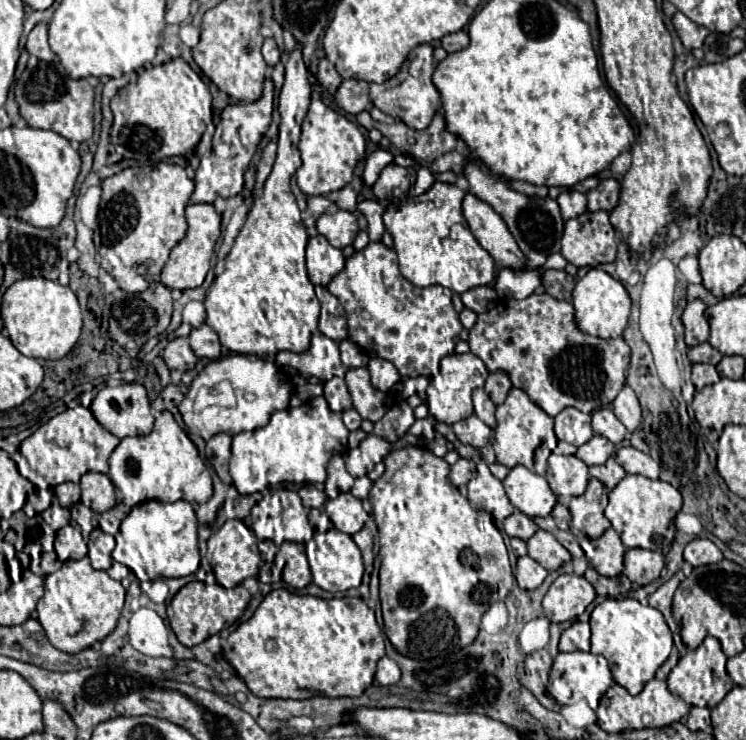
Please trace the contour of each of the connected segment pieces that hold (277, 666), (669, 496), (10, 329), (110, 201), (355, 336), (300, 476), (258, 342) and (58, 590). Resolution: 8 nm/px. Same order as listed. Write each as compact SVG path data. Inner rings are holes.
M285 589L267 593L253 617L229 635L223 649L249 691L265 699L287 699L293 689L319 691L327 697L359 697L373 683L375 665L385 654L383 629L363 599L321 599L285 593ZM267 639L273 639L277 649L267 651Z
M625 475L615 489L609 491L609 503L605 507L605 517L611 521L611 527L619 533L627 549L641 547L651 551L669 551L669 545L675 537L675 515L681 509L681 493L665 483L651 481L643 475Z
M24 277L13 283L1 303L1 319L11 343L27 357L61 359L65 357L81 335L81 307L69 287L43 277Z
M173 163L129 167L101 183L101 267L119 283L123 291L141 293L149 287L149 283L159 281L159 273L167 263L171 249L185 237L185 207L193 187L195 185L187 177L185 169Z
M369 243L363 251L353 253L351 259L347 259L343 271L327 285L327 289L339 299L345 309L349 341L359 345L369 357L391 361L403 379L411 379L417 375L435 375L439 369L439 361L451 355L459 341L459 333L463 327L459 323L459 315L451 305L453 293L449 289L443 289L441 285L429 285L423 289L411 285L399 273L395 251L387 249L383 243Z
M313 397L299 407L289 407L271 415L271 421L257 429L237 433L231 445L229 473L239 493L266 491L277 483L323 483L327 463L335 453L347 451L347 427L341 415L329 411L325 397Z
M295 43L295 49L289 53L289 61L285 63L285 81L281 93L279 93L279 141L277 141L277 159L273 165L271 175L265 181L263 195L253 201L253 207L245 219L243 229L239 231L225 263L225 271L215 277L215 283L211 285L203 305L207 311L205 323L215 329L219 335L219 341L229 351L241 353L241 355L277 355L279 351L293 351L301 353L309 349L309 339L313 331L317 331L319 321L319 301L315 297L313 285L307 277L305 267L305 245L307 245L307 231L301 221L301 211L297 207L297 201L289 189L291 175L301 165L299 159L299 135L301 135L301 123L307 115L311 99L311 85L307 79L307 65L303 61L301 45Z
M87 557L79 561L65 561L59 571L45 577L45 595L37 603L37 619L53 647L75 655L105 639L115 629L123 609L123 599L123 585L111 579L105 571L93 569Z

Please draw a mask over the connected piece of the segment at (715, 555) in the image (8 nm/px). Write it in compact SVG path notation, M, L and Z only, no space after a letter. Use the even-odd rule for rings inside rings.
M693 539L691 543L687 543L683 557L687 563L691 563L693 567L699 565L709 565L709 563L717 563L723 559L721 551L715 547L713 541L709 539Z

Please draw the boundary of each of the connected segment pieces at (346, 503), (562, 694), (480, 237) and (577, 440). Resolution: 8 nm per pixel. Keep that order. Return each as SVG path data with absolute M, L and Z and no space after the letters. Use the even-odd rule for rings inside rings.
M341 493L335 499L327 499L325 511L327 511L329 519L333 521L335 529L339 529L347 535L357 533L365 525L365 521L369 519L361 501L355 499L351 493Z
M573 651L573 653L559 653L553 659L553 667L549 673L549 693L559 705L573 705L579 701L587 701L591 709L597 709L599 699L605 695L605 691L613 685L613 677L607 665L607 659L603 655Z
M465 193L461 209L471 233L481 243L481 247L489 251L497 265L511 267L515 271L525 267L525 257L521 255L513 235L489 203L477 199L473 193Z
M567 407L559 415L555 415L553 425L555 425L553 431L555 431L557 439L567 441L575 447L581 447L583 443L587 443L593 437L591 415L581 413L575 407Z

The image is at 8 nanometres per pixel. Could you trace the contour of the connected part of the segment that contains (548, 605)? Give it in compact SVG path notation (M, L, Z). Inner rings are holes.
M559 575L547 595L543 597L545 617L553 623L569 621L585 611L585 607L595 599L595 591L585 577L579 575Z

